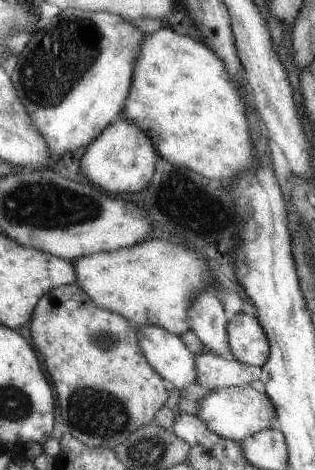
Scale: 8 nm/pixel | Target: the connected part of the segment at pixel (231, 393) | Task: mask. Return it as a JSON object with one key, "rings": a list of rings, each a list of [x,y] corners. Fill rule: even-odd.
{"rings":[[[250,385],[210,390],[201,397],[198,405],[195,416],[200,417],[211,432],[237,442],[260,430],[270,428],[270,419],[276,413],[274,403],[267,394],[256,391]]]}

